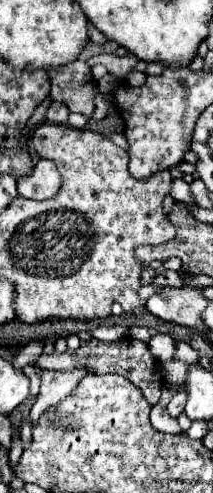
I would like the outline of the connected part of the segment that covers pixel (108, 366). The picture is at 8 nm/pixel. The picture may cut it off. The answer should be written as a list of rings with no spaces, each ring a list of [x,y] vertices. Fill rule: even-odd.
[[[92,338],[88,344],[82,344],[74,354],[64,352],[64,354],[42,354],[38,358],[38,364],[46,370],[60,370],[60,372],[70,372],[76,368],[88,368],[94,374],[124,374],[128,380],[132,380],[144,394],[144,398],[150,402],[150,406],[156,406],[160,400],[160,390],[162,390],[162,370],[160,362],[150,354],[148,344],[136,340],[136,338],[122,338],[116,342],[100,342]]]

